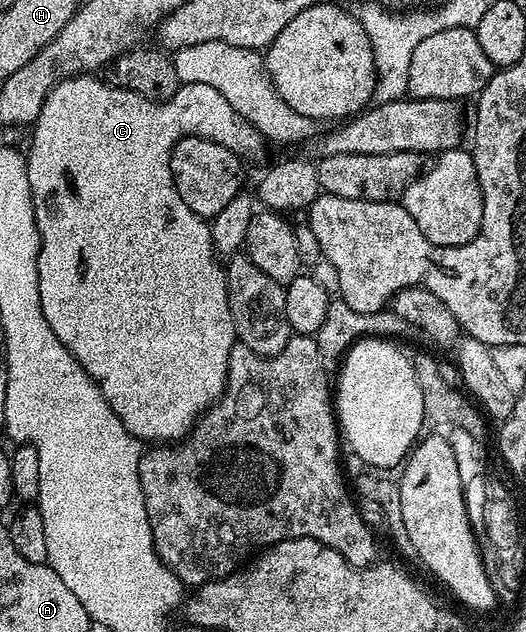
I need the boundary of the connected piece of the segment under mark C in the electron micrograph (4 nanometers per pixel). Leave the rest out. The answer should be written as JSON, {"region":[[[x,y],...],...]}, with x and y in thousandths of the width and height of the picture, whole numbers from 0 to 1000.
{"region":[[[179,119],[129,122],[110,130],[103,142],[84,157],[84,169],[61,199],[65,212],[57,217],[57,236],[49,242],[53,264],[53,296],[61,302],[61,321],[72,361],[72,459],[76,486],[91,517],[106,524],[106,536],[129,549],[129,555],[167,587],[171,598],[190,612],[198,631],[221,650],[228,669],[243,676],[253,691],[270,701],[337,701],[369,677],[369,668],[420,628],[433,593],[433,562],[445,541],[441,492],[433,486],[433,454],[424,415],[411,405],[401,358],[380,340],[373,340],[342,315],[335,290],[327,283],[327,239],[346,217],[386,217],[433,233],[433,239],[452,244],[462,256],[490,255],[510,234],[494,207],[471,195],[433,165],[433,157],[395,138],[395,131],[340,133],[335,150],[323,160],[283,160],[259,144],[228,141],[207,127],[184,128]]]}

